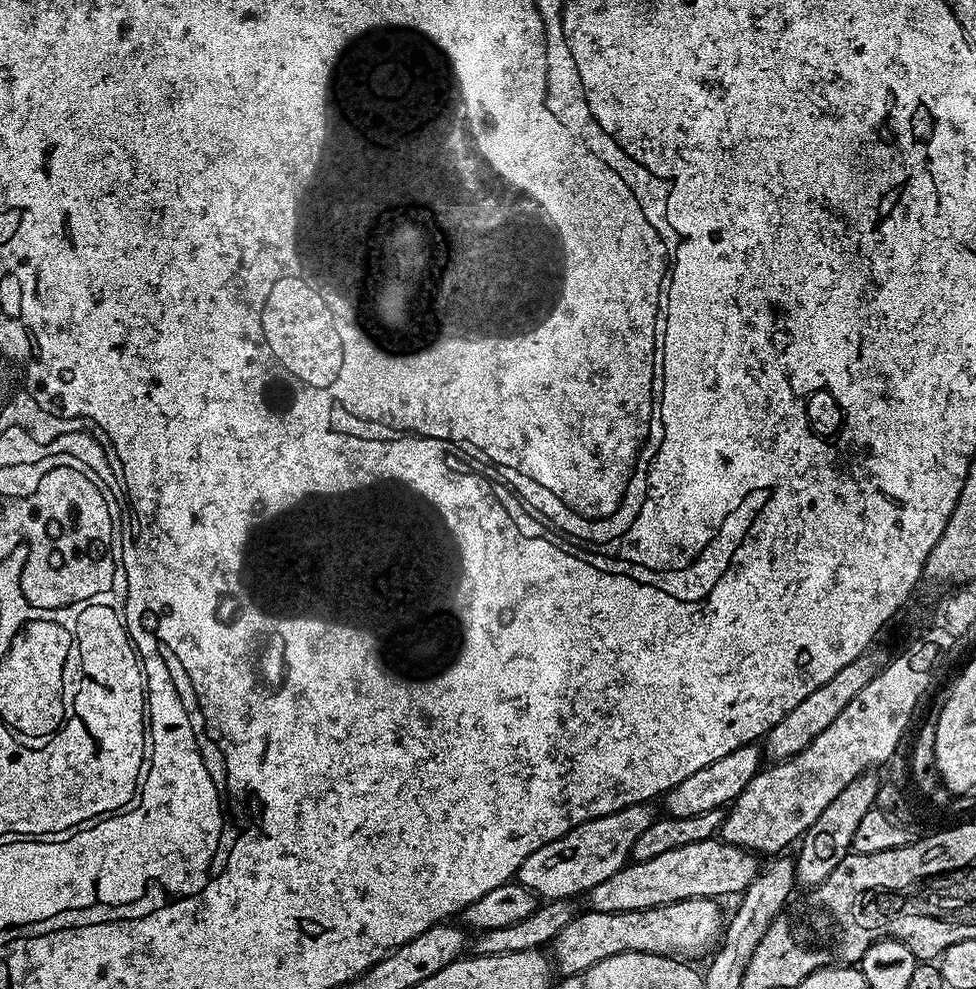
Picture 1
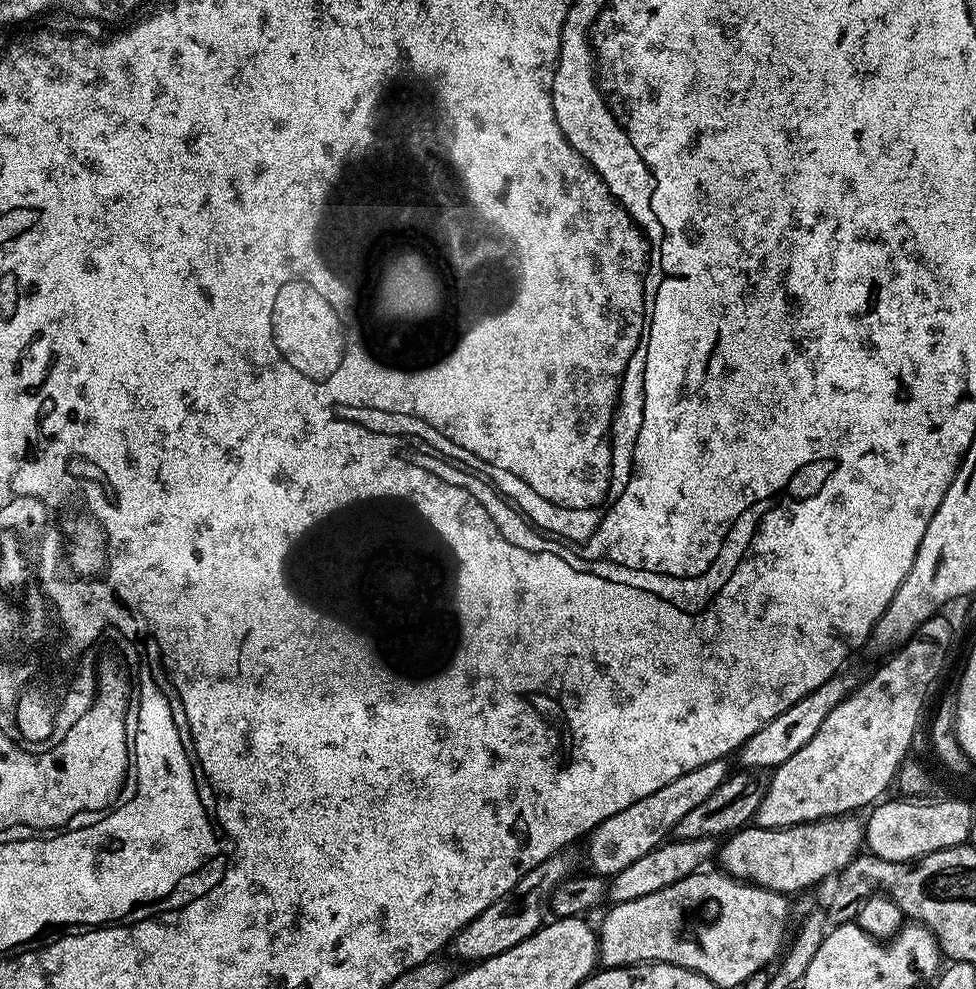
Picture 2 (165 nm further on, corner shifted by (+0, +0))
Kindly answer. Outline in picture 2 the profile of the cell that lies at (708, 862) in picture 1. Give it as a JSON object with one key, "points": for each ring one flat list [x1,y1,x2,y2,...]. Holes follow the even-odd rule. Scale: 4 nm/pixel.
{"points":[[845,814,789,828,745,826,719,845,719,867,736,880,746,880,766,890,785,894,804,892,822,883,827,876,835,877,843,872,849,862,861,855,865,847,865,825,859,815]]}

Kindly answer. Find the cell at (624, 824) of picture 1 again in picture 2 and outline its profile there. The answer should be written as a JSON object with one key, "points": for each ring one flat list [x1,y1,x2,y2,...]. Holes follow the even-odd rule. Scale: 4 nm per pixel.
{"points":[[723,759,710,762,706,766,698,766,698,770,690,770,690,774,682,774,682,778,674,778,674,782,670,782,670,786,662,786,662,790,654,790,654,794,646,794,646,798,634,802,634,806,626,806,626,810,618,810,618,814,610,814,610,818,606,818,606,822,602,822,598,827,592,829,586,837,588,864,592,867,589,869,597,876,614,877,622,870,626,870,626,866,630,866,630,862,638,862,638,858,642,858,642,854,650,854,650,850,665,843,672,836,674,826,678,826,678,822,682,822,683,816,690,814,690,810,694,810,694,806,700,805,705,798,710,798,710,794,714,794,714,790,718,790,718,786,722,786,722,782,728,779,730,775,728,763,727,759]]}

